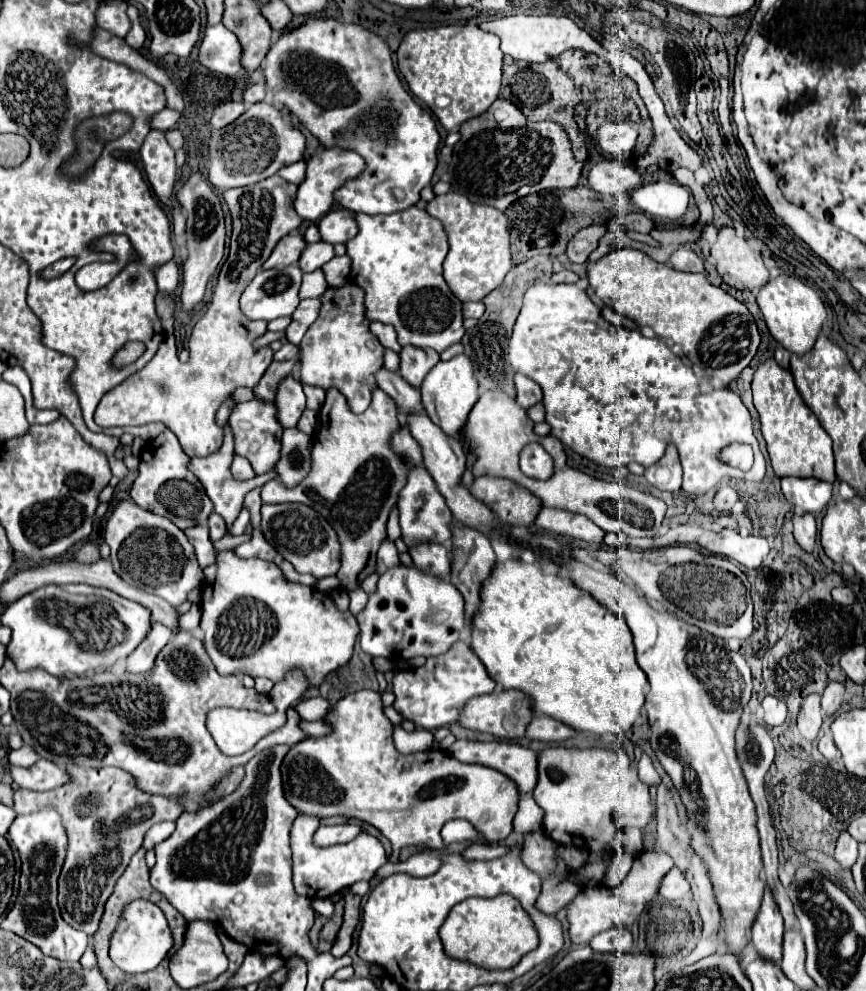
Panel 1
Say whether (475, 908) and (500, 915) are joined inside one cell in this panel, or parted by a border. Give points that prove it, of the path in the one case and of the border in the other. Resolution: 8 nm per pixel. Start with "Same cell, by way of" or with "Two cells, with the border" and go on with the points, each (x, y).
Same cell, by way of (487, 912)

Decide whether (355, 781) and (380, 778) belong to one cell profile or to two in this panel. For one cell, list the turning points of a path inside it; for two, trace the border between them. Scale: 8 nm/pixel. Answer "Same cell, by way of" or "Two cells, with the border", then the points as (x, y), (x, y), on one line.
Same cell, by way of (367, 774)

